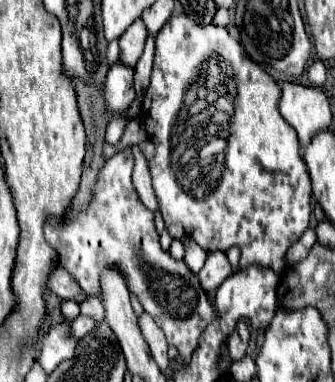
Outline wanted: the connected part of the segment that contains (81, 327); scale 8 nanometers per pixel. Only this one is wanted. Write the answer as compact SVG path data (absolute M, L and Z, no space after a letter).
M79 315L79 317L75 317L75 319L65 319L65 323L69 325L69 335L73 337L73 339L81 339L83 335L87 335L89 331L93 331L95 329L95 321L93 319L89 319L89 317L83 317L83 315Z

